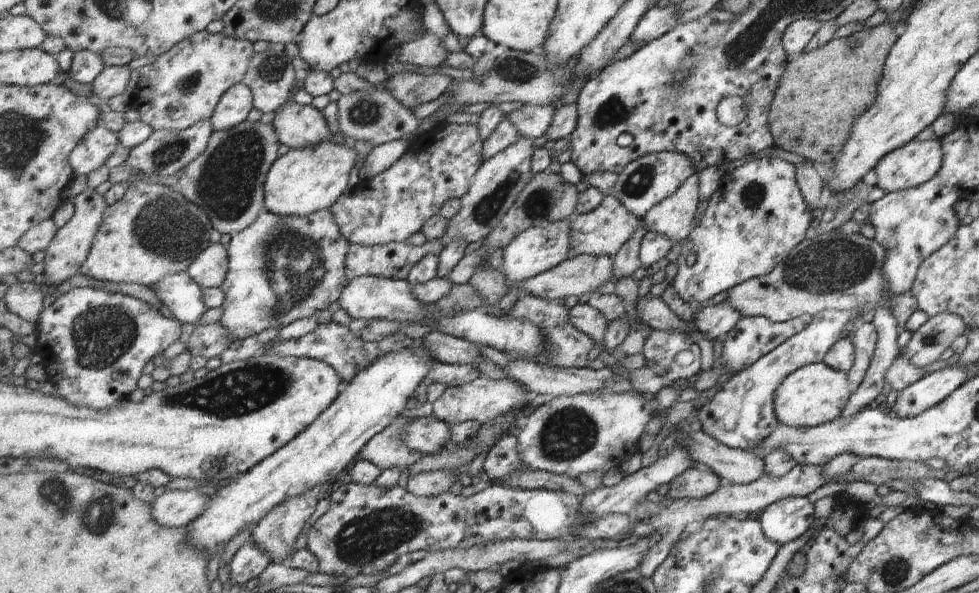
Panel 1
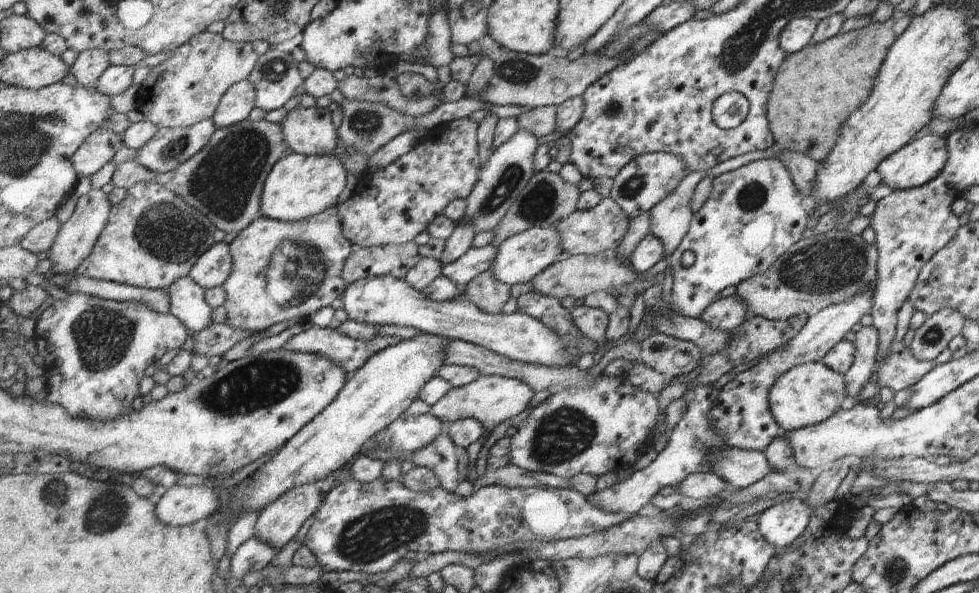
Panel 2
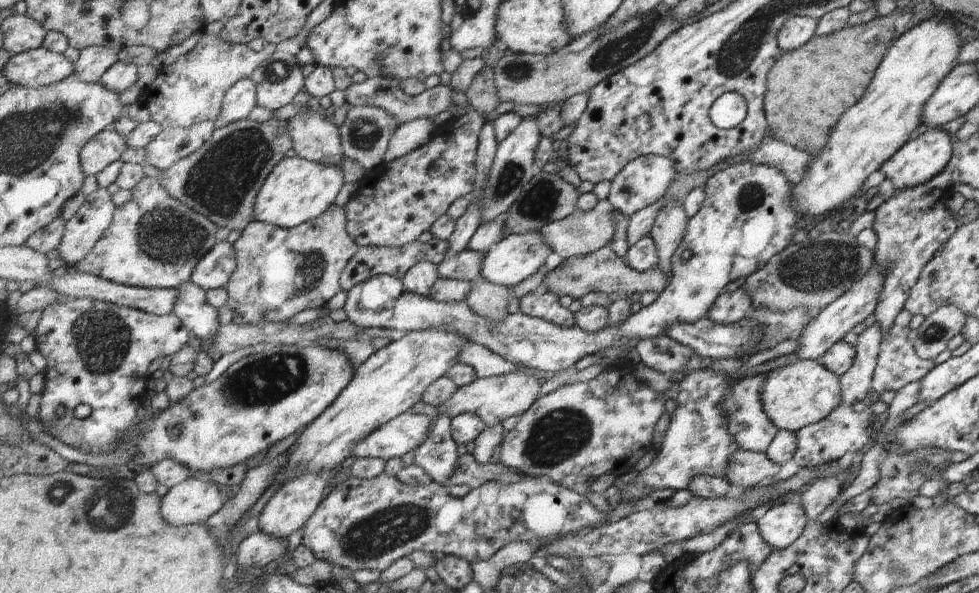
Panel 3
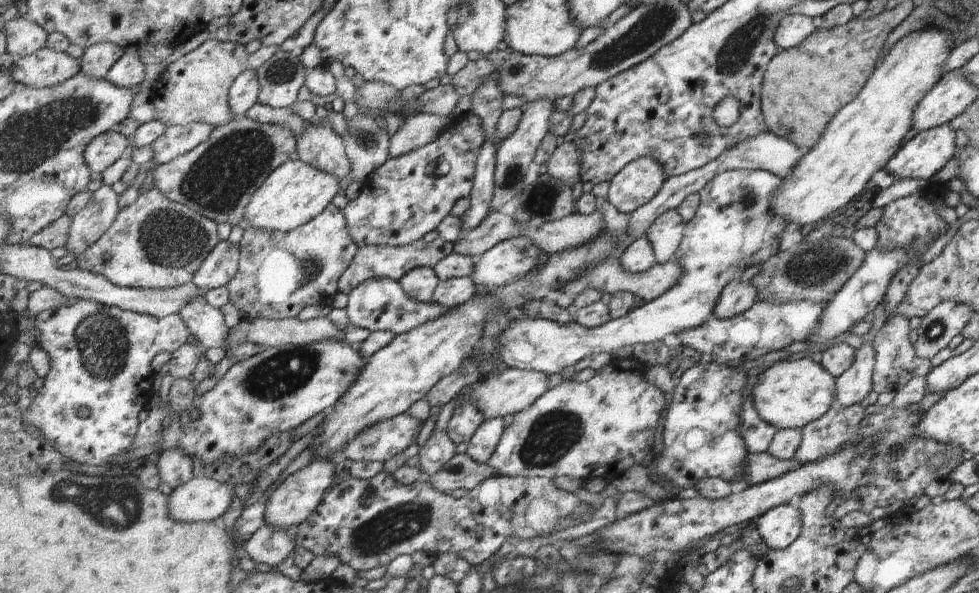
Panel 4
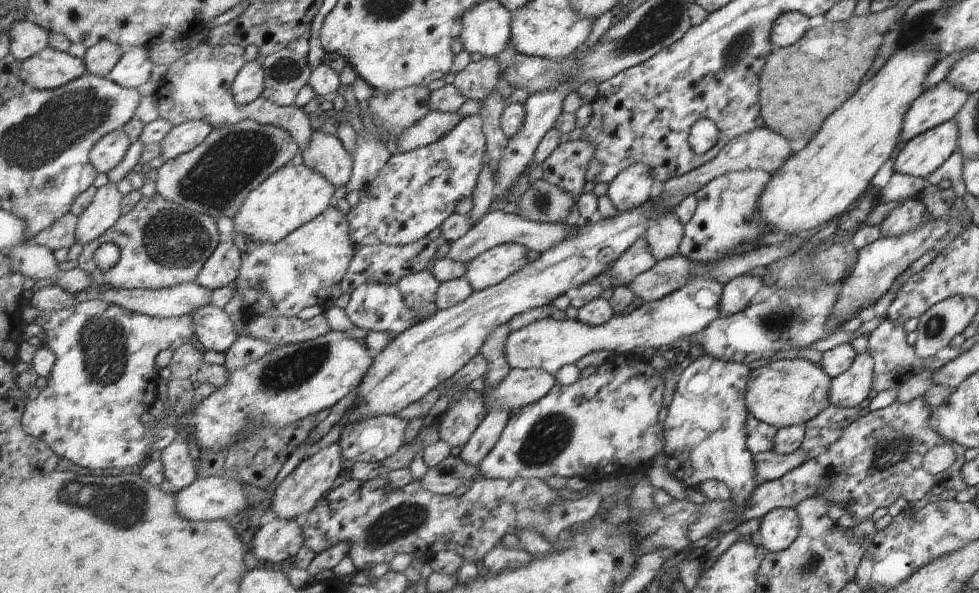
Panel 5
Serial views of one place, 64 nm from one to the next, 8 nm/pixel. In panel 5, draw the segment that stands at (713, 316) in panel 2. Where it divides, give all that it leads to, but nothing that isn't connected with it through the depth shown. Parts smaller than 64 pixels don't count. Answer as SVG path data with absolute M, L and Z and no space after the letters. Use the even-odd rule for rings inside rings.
M737 276L722 286L721 299L718 301L719 316L726 317L749 306L755 292L763 285L759 277Z

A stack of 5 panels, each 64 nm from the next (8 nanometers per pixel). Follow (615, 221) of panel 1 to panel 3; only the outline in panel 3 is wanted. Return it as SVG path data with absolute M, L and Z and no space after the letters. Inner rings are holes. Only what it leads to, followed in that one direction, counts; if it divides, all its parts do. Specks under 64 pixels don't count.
M603 199L590 211L582 211L577 208L567 218L552 222L546 227L543 227L541 232L548 238L554 252L559 254L563 259L579 255L588 255L605 248L613 242L616 211L614 204L609 199Z

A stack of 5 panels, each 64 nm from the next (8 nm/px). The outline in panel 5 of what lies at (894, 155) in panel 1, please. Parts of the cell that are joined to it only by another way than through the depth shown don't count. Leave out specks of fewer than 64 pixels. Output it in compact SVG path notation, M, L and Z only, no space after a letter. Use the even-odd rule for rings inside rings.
M951 121L909 139L892 160L892 172L924 179L957 149L958 130Z

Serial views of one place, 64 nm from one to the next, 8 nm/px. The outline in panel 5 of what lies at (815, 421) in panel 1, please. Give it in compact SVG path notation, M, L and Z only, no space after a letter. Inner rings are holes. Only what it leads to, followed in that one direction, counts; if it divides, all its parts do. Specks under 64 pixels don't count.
M797 358L771 361L757 369L750 369L743 395L744 408L759 422L776 429L803 425L829 406L829 385L830 378L812 361Z

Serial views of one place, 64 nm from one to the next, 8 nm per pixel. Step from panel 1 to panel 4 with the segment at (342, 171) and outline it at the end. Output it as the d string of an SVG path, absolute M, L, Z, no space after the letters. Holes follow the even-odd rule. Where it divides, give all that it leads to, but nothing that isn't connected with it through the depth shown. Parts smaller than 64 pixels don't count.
M300 158L289 159L275 169L265 184L252 196L251 204L246 210L243 228L257 227L276 233L290 233L317 218L333 202L337 192L339 179L334 174L311 166Z

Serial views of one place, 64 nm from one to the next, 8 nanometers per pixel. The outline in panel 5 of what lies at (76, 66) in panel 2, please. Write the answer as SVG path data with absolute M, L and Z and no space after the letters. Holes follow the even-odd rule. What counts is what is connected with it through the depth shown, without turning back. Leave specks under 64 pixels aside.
M102 40L95 46L88 48L83 56L89 74L108 77L109 73L119 64L121 57L131 48L120 44Z

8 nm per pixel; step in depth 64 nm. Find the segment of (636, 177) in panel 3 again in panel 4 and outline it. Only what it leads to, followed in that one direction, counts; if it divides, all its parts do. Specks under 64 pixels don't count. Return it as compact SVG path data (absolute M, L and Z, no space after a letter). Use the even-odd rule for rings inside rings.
M637 159L612 178L607 200L619 213L629 216L651 202L667 179L664 166L657 159Z

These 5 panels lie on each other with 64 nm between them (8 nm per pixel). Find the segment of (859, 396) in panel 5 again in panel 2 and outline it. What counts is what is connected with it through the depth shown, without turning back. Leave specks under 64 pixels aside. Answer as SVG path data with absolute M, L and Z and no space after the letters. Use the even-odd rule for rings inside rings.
M872 325L861 327L854 332L855 338L851 342L854 346L854 357L847 372L842 374L846 396L856 399L863 385L869 380L874 365L878 334Z

